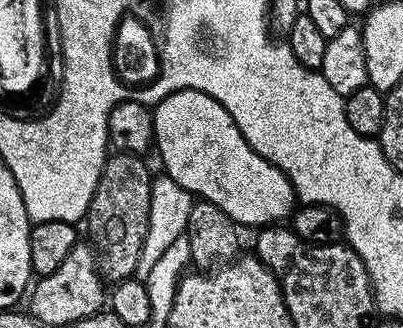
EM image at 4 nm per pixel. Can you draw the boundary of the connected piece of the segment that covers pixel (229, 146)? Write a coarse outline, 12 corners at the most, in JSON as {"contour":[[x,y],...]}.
{"contour":[[214,97],[153,109],[164,172],[238,226],[288,218],[288,175]]}

